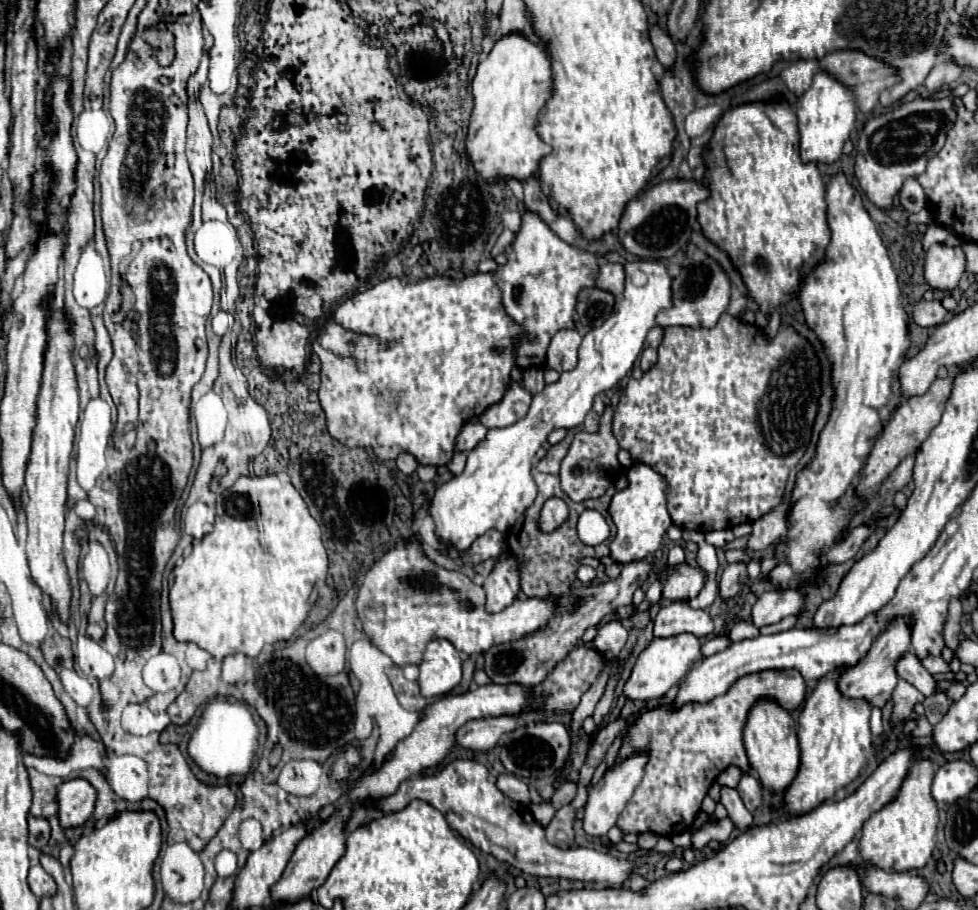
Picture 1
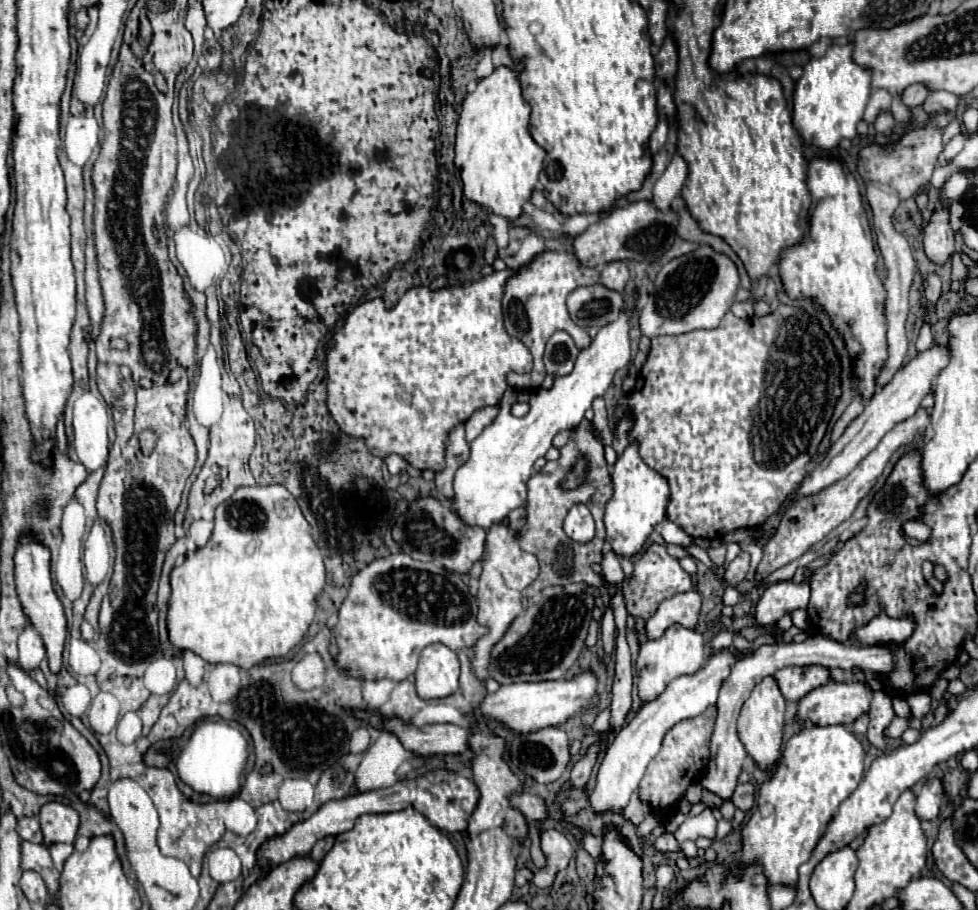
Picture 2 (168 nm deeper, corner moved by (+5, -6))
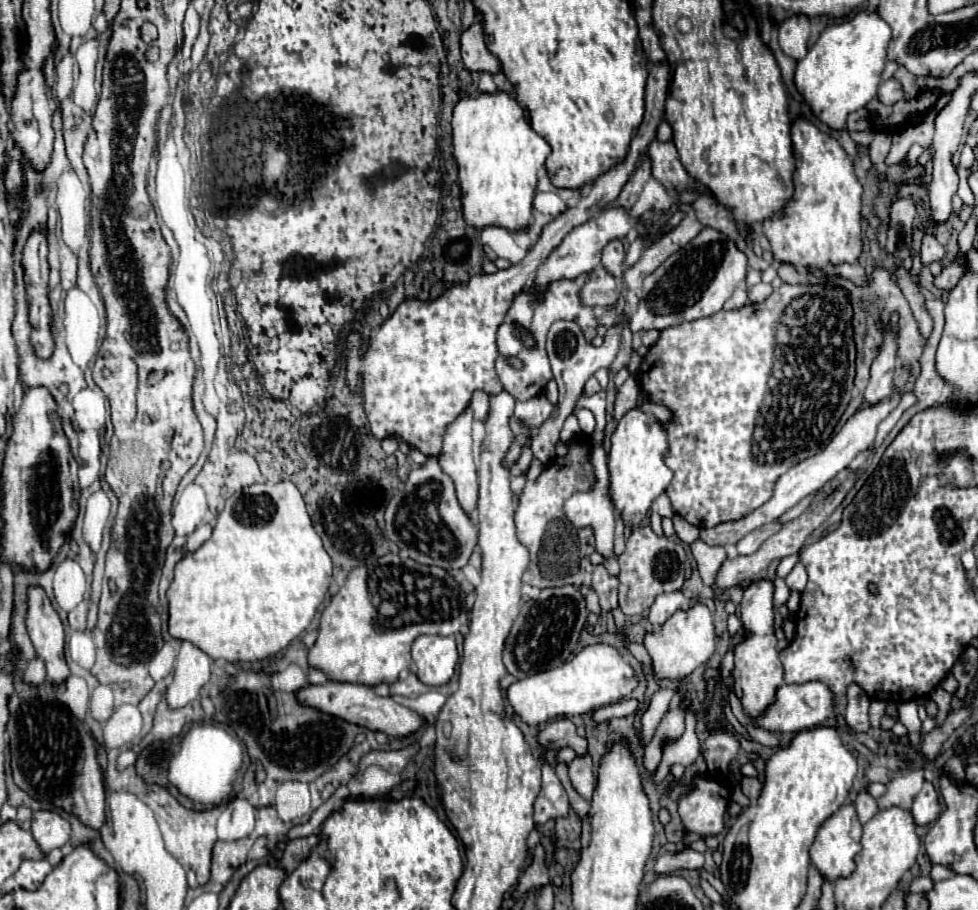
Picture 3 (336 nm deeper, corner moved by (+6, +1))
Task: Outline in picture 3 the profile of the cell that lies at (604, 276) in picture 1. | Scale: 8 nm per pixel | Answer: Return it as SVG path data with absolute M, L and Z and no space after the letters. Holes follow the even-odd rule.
M618 239L610 241L606 245L606 249L602 251L602 265L612 277L622 277L624 275L624 257L626 257L626 251L624 251L622 241L618 241Z

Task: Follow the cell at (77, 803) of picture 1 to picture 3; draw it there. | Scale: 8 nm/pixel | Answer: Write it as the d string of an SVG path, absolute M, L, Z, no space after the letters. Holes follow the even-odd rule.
M34 811L32 815L32 835L44 853L54 847L62 847L70 839L70 823L56 811Z

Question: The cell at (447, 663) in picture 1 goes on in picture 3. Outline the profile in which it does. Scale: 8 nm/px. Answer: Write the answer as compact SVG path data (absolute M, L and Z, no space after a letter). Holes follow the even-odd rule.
M420 635L412 645L412 659L416 675L424 685L446 685L458 663L456 641L454 637Z

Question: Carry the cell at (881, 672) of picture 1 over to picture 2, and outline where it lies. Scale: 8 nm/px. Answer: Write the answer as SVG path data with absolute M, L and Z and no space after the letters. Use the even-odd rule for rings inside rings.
M829 682L811 690L797 702L795 720L811 722L815 726L853 724L863 712L869 710L873 692L863 684Z

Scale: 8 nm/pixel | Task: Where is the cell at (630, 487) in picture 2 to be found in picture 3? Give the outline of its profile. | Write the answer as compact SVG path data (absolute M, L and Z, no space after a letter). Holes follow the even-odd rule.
M640 409L626 413L612 435L612 447L608 453L608 471L610 471L610 499L614 509L620 511L626 527L636 527L646 517L650 505L658 499L660 493L672 481L672 471L666 467L662 453L666 453L666 431L654 415L646 415Z

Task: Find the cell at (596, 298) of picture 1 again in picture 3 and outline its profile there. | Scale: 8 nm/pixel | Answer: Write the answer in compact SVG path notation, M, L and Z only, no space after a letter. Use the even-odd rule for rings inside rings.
M598 265L592 273L590 279L584 283L582 291L580 291L580 301L586 307L612 307L616 305L620 293L618 293L618 283L614 277L610 277L610 273L606 273L606 269L602 265Z

